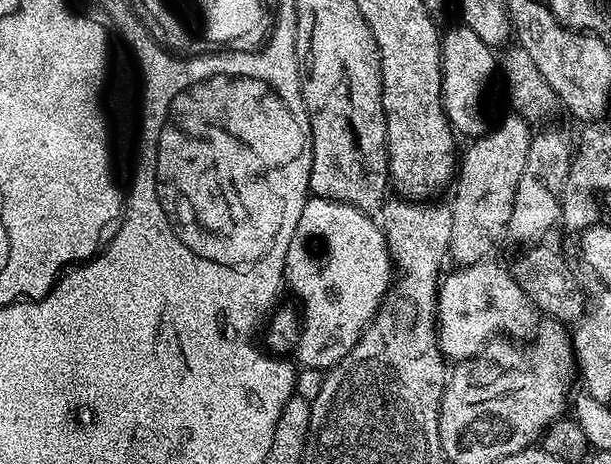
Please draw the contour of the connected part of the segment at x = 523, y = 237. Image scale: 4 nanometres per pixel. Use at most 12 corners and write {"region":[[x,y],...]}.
{"region":[[557,130],[532,137],[506,235],[533,246],[562,215],[537,166],[571,165]]}

